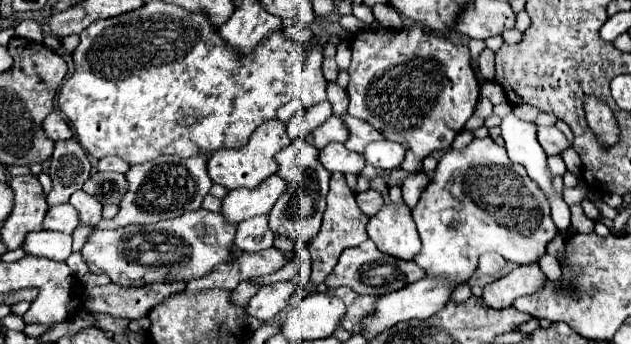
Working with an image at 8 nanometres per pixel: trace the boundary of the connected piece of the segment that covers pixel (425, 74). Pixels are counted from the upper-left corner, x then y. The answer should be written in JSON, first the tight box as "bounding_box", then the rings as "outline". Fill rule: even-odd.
{"bounding_box":[349,25,479,171],"outline":[[[413,25],[395,31],[359,31],[351,39],[351,51],[349,113],[405,147],[403,171],[421,171],[421,161],[429,153],[451,147],[479,101],[469,49]]]}

